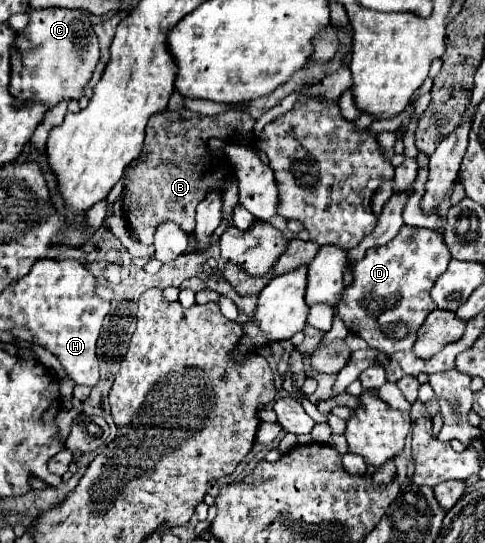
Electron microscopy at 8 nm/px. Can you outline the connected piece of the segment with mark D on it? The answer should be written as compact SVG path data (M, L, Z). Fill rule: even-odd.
M404 225L390 243L368 249L364 259L352 267L352 285L344 287L334 315L342 319L350 333L362 337L374 349L388 355L408 351L416 341L416 329L424 323L426 315L436 309L430 291L450 259L440 235L430 229ZM402 235L408 239L400 239Z

